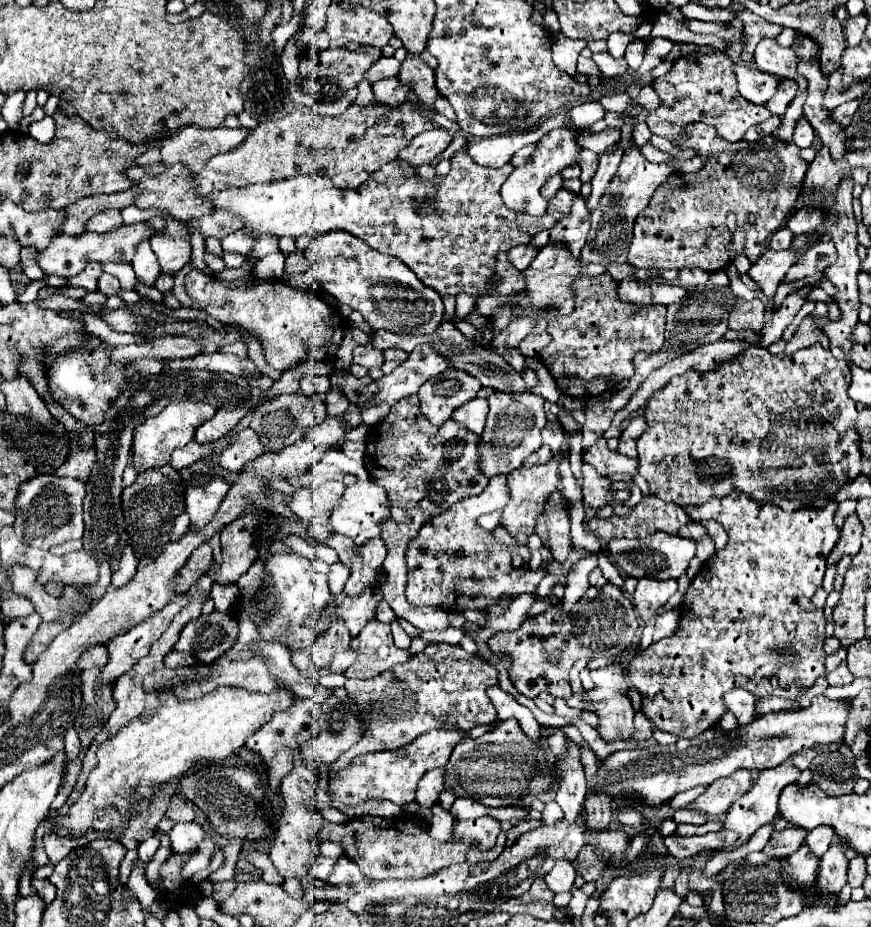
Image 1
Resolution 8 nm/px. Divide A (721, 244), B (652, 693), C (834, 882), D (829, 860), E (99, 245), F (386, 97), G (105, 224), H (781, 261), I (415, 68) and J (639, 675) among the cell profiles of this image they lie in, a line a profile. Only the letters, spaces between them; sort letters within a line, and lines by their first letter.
A
B J
C D
E
F
G
H
I

